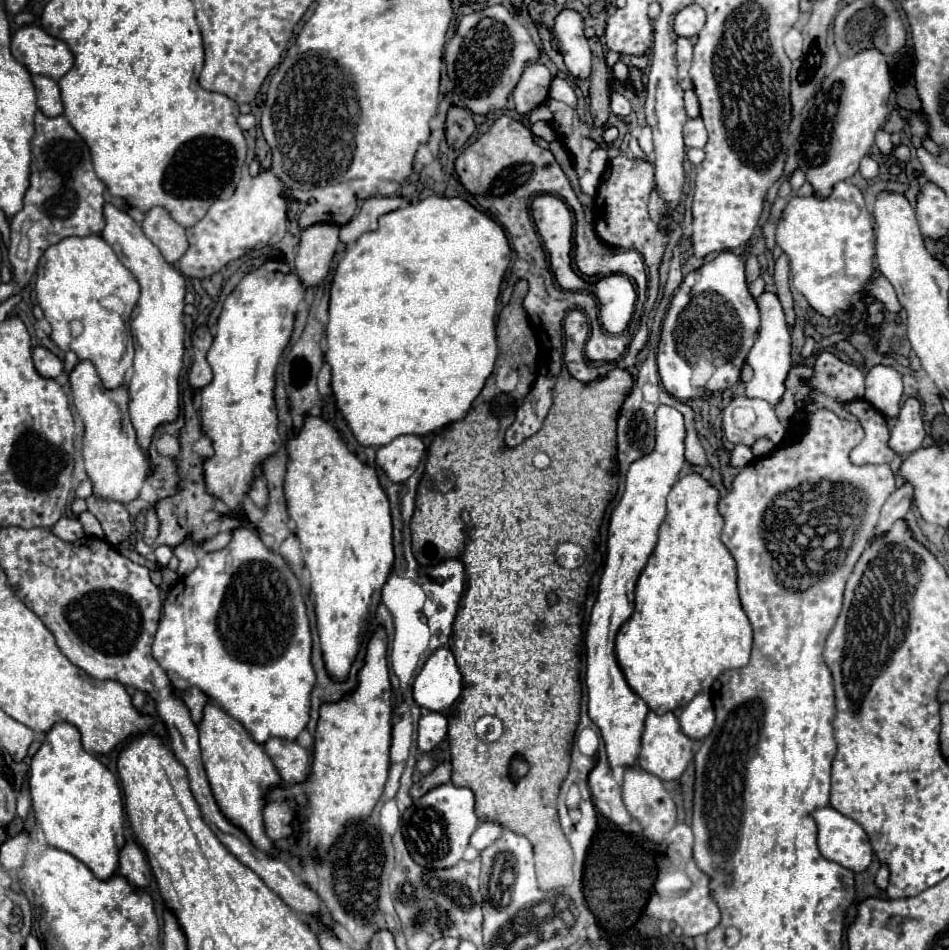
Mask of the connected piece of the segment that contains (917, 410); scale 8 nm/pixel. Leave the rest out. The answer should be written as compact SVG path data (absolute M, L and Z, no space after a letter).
M907 398L901 406L901 414L891 430L889 446L899 454L911 454L921 448L925 440L925 424L921 418L921 402L917 398Z

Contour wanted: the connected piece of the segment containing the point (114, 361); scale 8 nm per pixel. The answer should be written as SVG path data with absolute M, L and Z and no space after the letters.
M97 234L93 236L67 236L61 242L49 246L37 266L37 282L35 282L37 302L49 320L53 334L51 340L61 350L73 350L79 358L87 358L95 364L103 384L107 388L115 388L125 382L125 376L133 364L133 340L129 330L131 310L139 300L139 284L135 276L119 262L113 248Z

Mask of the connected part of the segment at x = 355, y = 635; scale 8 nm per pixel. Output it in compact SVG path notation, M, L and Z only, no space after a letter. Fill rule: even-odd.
M307 414L303 428L295 432L287 442L287 474L285 474L285 500L289 518L295 522L295 534L301 542L301 552L305 566L311 574L311 590L315 594L315 612L317 612L317 630L321 638L321 650L325 668L335 680L345 680L351 668L351 662L357 654L363 618L375 606L375 598L381 594L381 588L393 568L393 528L389 500L379 484L377 470L361 462L343 442L333 424L323 416Z

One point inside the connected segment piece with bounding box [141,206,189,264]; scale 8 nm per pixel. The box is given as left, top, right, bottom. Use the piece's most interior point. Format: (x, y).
(168, 236)

